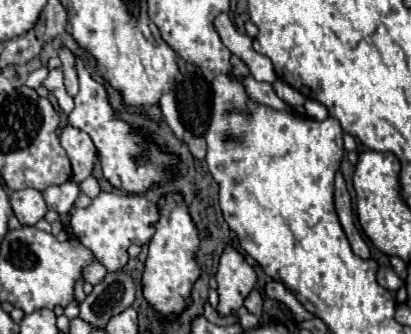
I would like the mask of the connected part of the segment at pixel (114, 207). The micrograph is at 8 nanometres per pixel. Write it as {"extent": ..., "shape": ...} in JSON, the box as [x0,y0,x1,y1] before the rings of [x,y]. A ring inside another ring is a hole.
{"extent":[72,192,158,272],"shape":[[[100,192],[88,208],[72,210],[72,228],[74,236],[90,248],[100,264],[106,266],[108,272],[120,272],[128,262],[128,246],[138,244],[144,246],[154,234],[154,222],[158,220],[158,206],[148,202],[142,196],[126,196],[118,192]]]}

